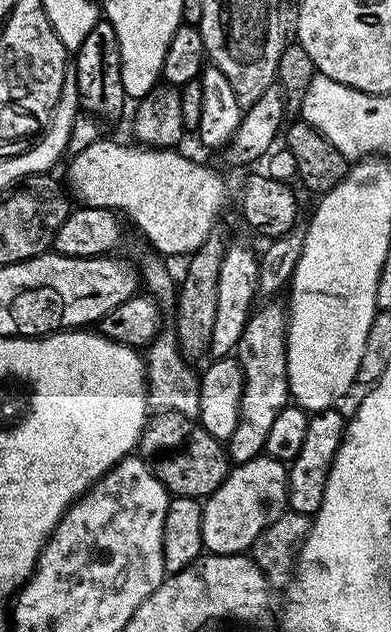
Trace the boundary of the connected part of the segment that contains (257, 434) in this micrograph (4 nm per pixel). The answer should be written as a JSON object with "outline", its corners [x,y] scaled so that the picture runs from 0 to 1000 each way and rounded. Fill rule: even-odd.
{"outline":[[[683,475],[675,484],[655,483],[632,503],[627,525],[616,525],[616,538],[606,538],[596,565],[611,571],[621,584],[621,617],[611,623],[611,657],[596,677],[596,690],[575,701],[583,726],[598,736],[627,734],[627,728],[647,728],[675,717],[688,684],[706,669],[708,658],[747,634],[734,593],[734,487],[721,476]]]}

